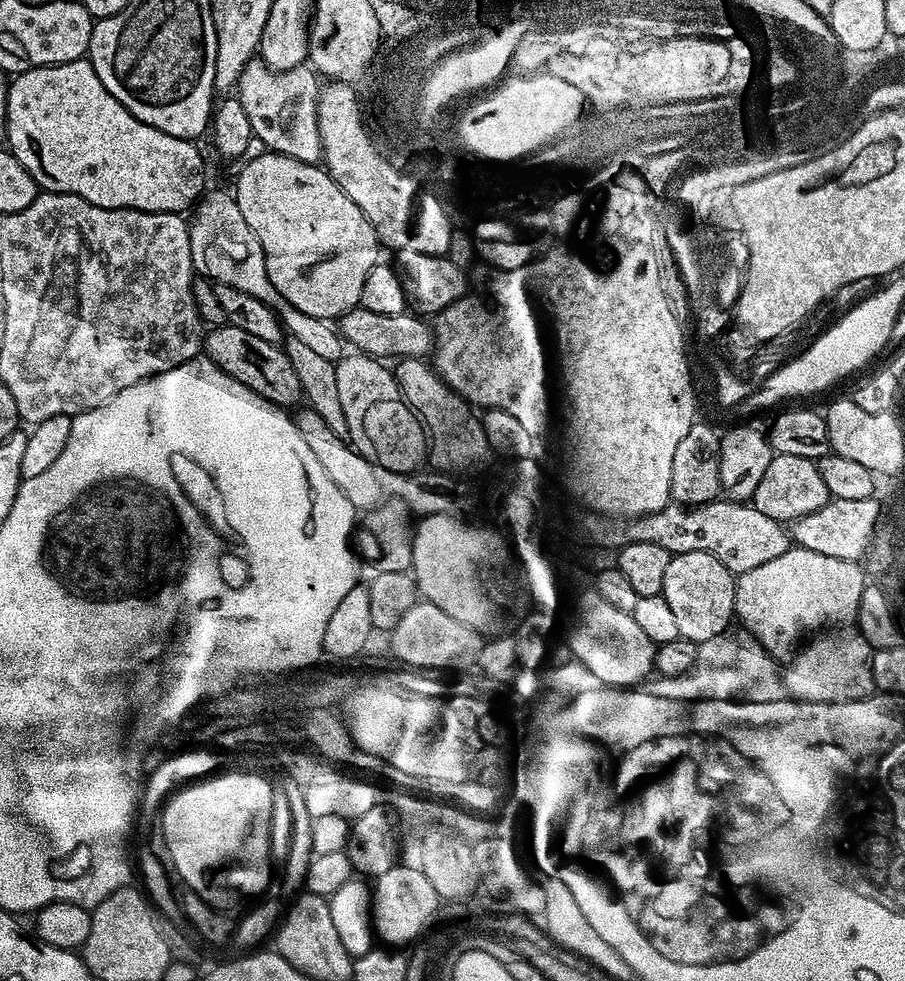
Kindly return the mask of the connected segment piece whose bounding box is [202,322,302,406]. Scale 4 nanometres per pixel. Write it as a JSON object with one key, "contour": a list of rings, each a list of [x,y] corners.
{"contour":[[[225,322],[207,329],[202,340],[202,352],[207,359],[213,360],[227,376],[242,382],[272,404],[289,406],[288,404],[301,403],[302,393],[297,371],[294,370],[293,363],[287,358],[279,343],[254,338],[246,330]]]}

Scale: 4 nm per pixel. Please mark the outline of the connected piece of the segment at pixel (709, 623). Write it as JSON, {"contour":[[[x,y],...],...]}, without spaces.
{"contour":[[[695,552],[694,554],[678,554],[672,557],[670,567],[666,570],[666,582],[664,583],[663,598],[666,602],[670,602],[670,610],[674,610],[674,619],[678,621],[678,630],[681,637],[703,642],[722,636],[729,631],[731,620],[734,620],[736,611],[736,581],[733,573],[726,570],[726,566],[722,566],[722,562],[718,562],[718,558],[714,558],[710,554],[702,554]]]}

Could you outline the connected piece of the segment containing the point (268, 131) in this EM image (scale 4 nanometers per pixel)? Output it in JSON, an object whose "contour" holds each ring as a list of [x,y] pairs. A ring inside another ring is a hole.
{"contour":[[[252,62],[240,75],[238,85],[238,99],[250,118],[253,137],[265,144],[269,153],[277,156],[289,156],[303,164],[319,165],[322,160],[319,126],[316,122],[316,108],[318,97],[317,77],[307,63],[297,64],[295,68],[285,72],[273,72],[263,62]]]}

